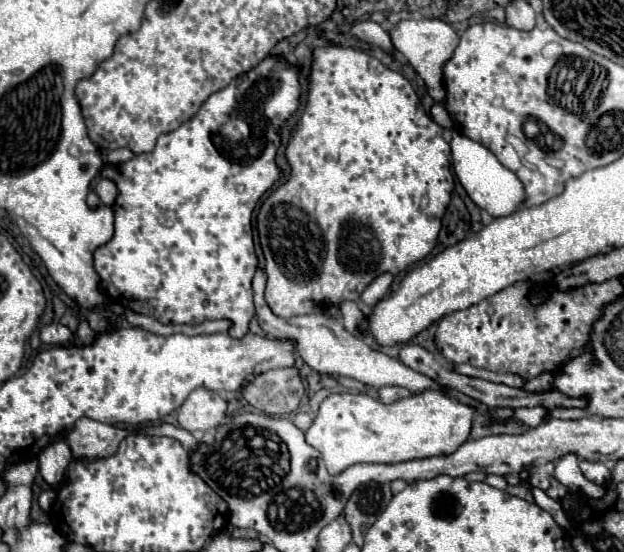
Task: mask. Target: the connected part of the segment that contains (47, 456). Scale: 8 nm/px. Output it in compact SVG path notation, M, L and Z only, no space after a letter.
M55 439L51 445L47 445L41 455L39 455L39 473L41 477L53 487L57 489L63 481L63 475L71 463L71 453L69 453L69 445L63 443L63 439Z

